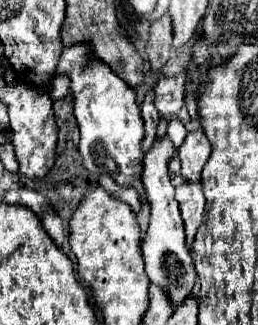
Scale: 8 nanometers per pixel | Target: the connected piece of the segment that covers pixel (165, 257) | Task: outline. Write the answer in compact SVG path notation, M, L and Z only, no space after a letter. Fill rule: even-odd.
M167 136L157 138L153 142L153 146L149 148L149 152L145 154L143 186L145 186L145 194L147 194L145 198L151 202L151 222L149 222L149 230L143 240L141 252L145 258L145 272L147 272L149 280L157 286L163 286L167 290L167 294L171 294L175 306L179 306L179 302L183 298L187 298L187 294L191 294L191 290L195 288L197 272L193 268L193 258L189 256L187 246L185 246L183 218L181 218L177 202L175 202L175 188L171 186L169 174L167 174L167 164L171 162L173 156L175 156L175 146L173 146L173 142L169 142Z

